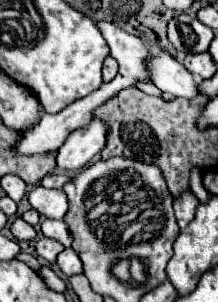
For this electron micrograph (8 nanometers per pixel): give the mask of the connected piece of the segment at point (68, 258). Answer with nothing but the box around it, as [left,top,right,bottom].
[58,248,82,276]

